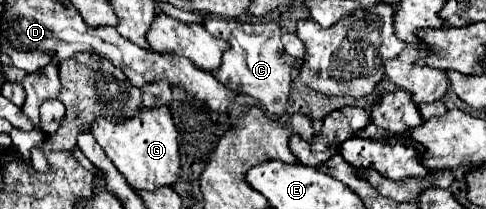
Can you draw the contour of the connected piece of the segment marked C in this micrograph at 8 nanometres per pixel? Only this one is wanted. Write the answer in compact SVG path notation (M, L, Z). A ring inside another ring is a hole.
M207 18L203 22L205 30L209 30L216 38L221 38L229 44L229 50L223 54L223 62L219 70L211 74L233 92L249 94L267 114L285 114L287 98L291 90L291 70L297 60L283 54L281 30L277 22L255 24L243 20L223 20L223 18Z

